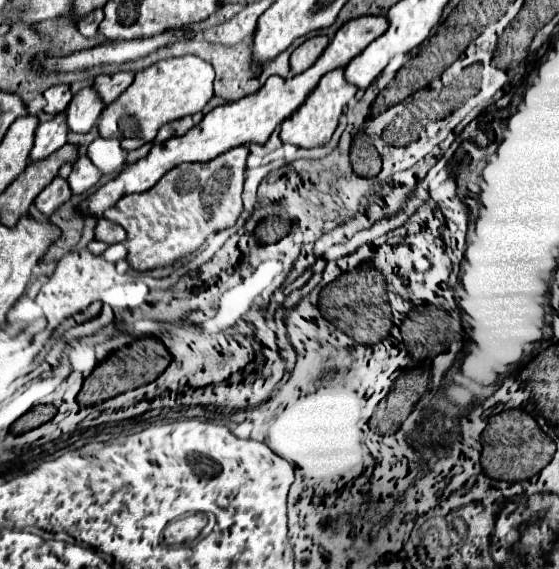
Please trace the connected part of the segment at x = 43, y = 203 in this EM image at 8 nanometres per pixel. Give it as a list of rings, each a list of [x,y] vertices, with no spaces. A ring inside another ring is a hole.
[[[57,176],[57,178],[35,198],[35,206],[37,206],[37,210],[39,210],[41,214],[51,216],[51,214],[53,214],[59,206],[63,206],[71,196],[73,196],[73,192],[71,192],[67,180],[63,180],[63,178]]]

